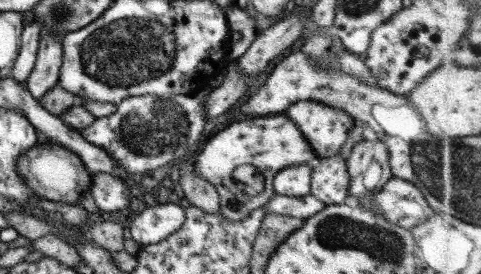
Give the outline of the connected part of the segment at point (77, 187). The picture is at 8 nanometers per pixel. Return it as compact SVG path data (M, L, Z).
M36 143L33 148L22 152L22 157L16 161L16 170L22 182L29 187L33 195L42 200L60 203L80 203L79 199L91 187L91 173L86 171L78 157L68 148L56 143Z

